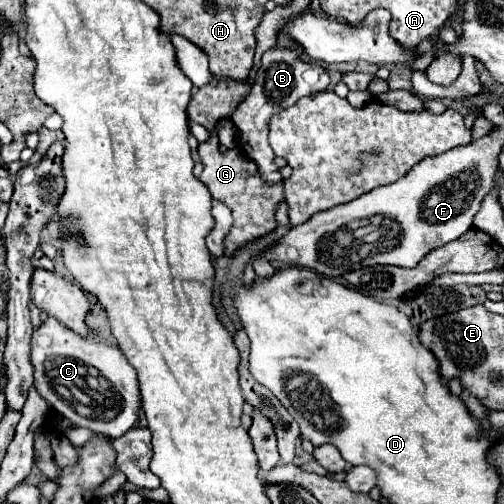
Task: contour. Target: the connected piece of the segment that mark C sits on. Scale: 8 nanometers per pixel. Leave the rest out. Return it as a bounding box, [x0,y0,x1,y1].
[32,316,140,438]

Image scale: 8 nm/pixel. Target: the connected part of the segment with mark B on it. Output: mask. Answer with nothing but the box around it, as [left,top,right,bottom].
[230,48,330,186]

